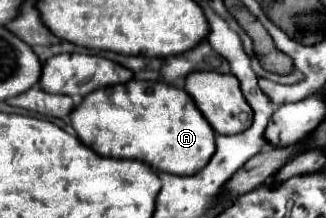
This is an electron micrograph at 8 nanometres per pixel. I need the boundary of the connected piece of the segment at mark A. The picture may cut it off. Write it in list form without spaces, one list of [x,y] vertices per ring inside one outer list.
[[[129,80],[121,86],[93,90],[71,114],[71,124],[85,146],[111,158],[137,158],[153,170],[195,174],[215,150],[215,130],[195,106],[193,98],[173,84]]]

